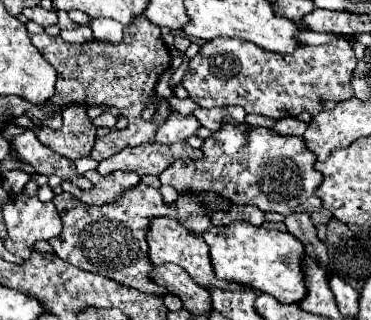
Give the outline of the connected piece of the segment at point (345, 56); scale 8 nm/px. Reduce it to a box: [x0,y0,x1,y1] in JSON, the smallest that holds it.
[181,37,355,119]

